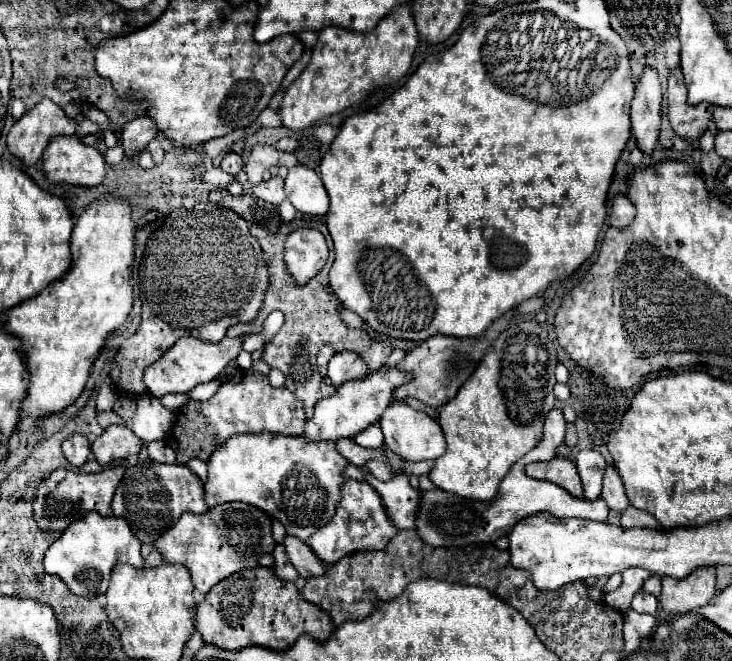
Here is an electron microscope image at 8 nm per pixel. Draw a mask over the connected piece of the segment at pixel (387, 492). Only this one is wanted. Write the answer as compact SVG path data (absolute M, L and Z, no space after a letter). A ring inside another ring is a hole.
M368 472L366 481L370 482L382 496L384 506L390 512L394 526L416 528L416 516L418 516L418 506L420 506L418 500L422 498L422 490L412 488L406 474L396 474L388 482L380 482Z

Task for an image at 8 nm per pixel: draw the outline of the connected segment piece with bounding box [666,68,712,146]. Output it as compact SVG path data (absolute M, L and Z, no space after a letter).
M680 68L670 72L666 96L668 96L668 120L672 124L672 130L694 146L706 132L708 122L712 120L712 106L704 102L698 106L690 106L686 102L686 86Z

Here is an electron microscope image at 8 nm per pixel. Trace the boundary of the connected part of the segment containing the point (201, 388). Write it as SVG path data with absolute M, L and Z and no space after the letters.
M210 380L210 382L198 384L194 390L188 392L188 396L190 396L192 400L208 400L218 388L220 388L220 382L218 382L218 380Z

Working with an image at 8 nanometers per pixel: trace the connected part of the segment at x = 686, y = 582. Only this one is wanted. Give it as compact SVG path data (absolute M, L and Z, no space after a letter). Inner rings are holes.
M700 566L682 580L662 578L660 606L666 612L690 612L708 604L716 594L716 572L714 566Z

